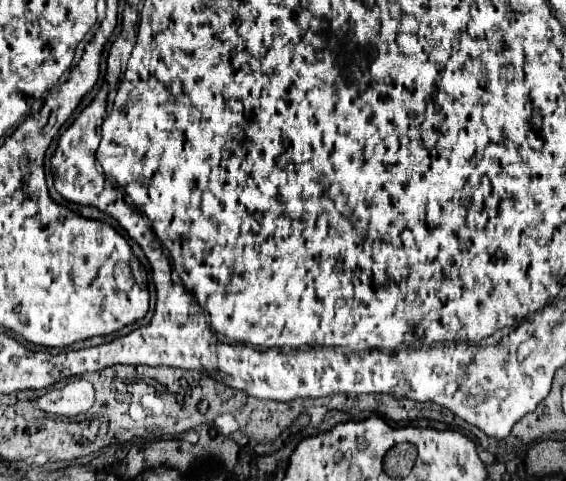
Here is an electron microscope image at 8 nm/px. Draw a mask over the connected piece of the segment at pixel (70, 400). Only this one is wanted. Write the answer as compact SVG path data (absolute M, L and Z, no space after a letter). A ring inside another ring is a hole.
M75 379L63 389L53 389L39 399L39 407L49 413L77 417L85 415L95 403L93 385L85 379Z

